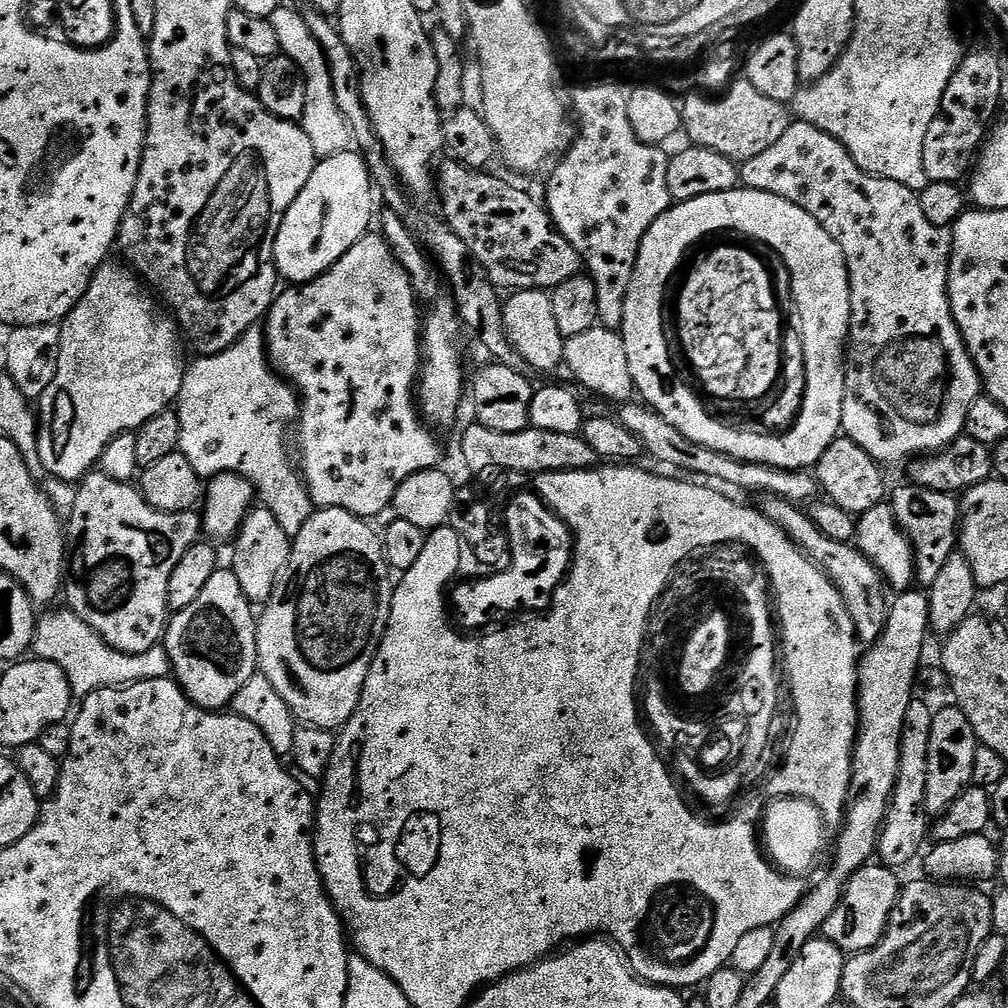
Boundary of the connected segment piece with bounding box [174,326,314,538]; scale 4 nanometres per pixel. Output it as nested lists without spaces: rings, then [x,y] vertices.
[[[257,326],[246,330],[229,348],[217,356],[195,357],[196,361],[187,365],[182,382],[182,390],[174,410],[182,422],[182,438],[178,451],[184,455],[186,462],[202,478],[220,476],[223,472],[236,472],[252,483],[255,495],[263,507],[278,518],[278,526],[286,530],[289,538],[295,538],[310,522],[314,505],[303,475],[288,457],[288,427],[297,423],[300,414],[300,397],[295,388],[277,374],[268,358],[266,332]]]

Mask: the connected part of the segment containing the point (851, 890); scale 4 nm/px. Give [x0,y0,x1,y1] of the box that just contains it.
[822,862,902,954]

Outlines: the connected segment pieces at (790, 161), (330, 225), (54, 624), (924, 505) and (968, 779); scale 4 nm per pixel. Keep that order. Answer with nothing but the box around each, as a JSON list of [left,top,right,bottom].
[[739,122,982,466],[274,150,374,286],[31,606,172,697],[890,482,962,586],[926,706,978,818]]

